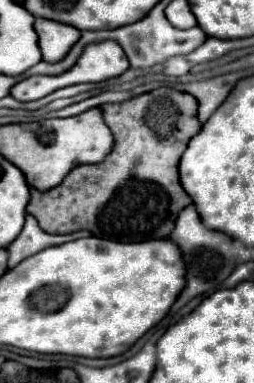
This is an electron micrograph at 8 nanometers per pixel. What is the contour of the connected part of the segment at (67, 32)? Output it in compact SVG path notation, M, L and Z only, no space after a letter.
M36 17L34 29L40 37L40 49L44 61L60 61L68 49L80 39L80 31L72 29L72 25L60 25L60 21L48 21Z

